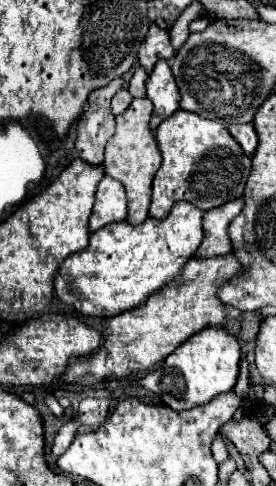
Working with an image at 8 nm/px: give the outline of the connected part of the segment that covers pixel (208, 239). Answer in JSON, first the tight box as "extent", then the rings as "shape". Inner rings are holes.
{"extent":[196,196,244,258],"shape":[[[240,196],[204,214],[204,240],[200,248],[196,250],[196,256],[210,258],[210,256],[232,252],[232,242],[228,238],[228,226],[240,214],[242,208],[244,208],[244,198]]]}

